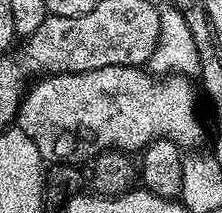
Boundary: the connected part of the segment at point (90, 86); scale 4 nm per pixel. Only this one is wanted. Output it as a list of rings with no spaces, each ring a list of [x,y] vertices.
[[[143,67],[57,72],[37,79],[27,89],[18,126],[38,146],[45,161],[57,164],[88,162],[109,150],[136,154],[154,138],[172,140],[181,149],[192,150],[204,136],[196,117],[196,92],[198,96],[197,85],[189,77],[173,74],[159,80]]]

